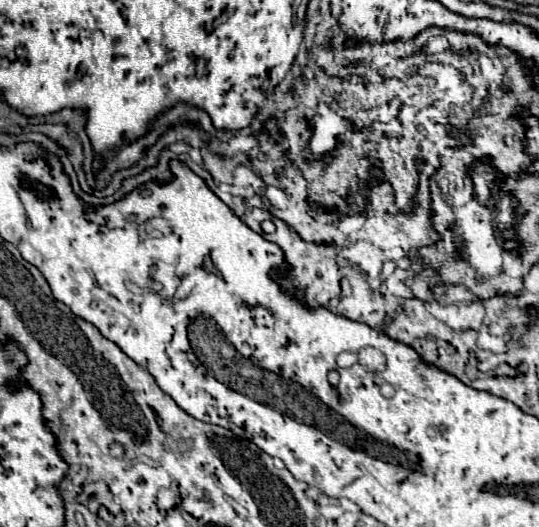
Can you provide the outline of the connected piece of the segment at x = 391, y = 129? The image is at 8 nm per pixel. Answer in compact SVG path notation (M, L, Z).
M395 100L395 104L389 106L387 122L379 122L379 124L385 128L387 136L391 136L391 138L399 138L399 136L403 136L403 126L401 126L401 122L397 120L397 110L399 110L399 102Z

